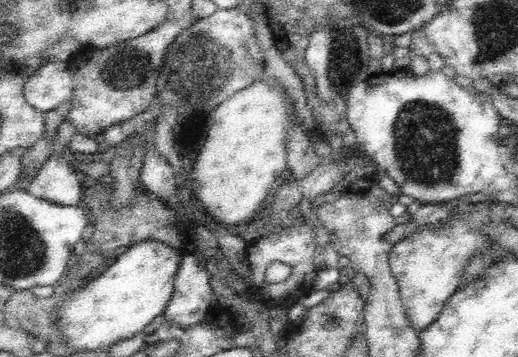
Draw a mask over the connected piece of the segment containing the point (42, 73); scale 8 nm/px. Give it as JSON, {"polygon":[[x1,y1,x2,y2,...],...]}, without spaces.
{"polygon":[[46,59,43,67,31,70,23,88,28,104,42,112,57,109,73,95,73,78,69,63]]}

